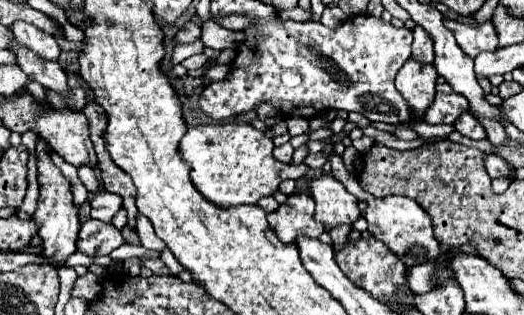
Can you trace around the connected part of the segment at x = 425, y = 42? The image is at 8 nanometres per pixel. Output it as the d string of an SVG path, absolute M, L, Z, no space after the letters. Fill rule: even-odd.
M422 26L414 28L412 58L422 62L422 64L432 64L434 62L434 46L432 46L432 40L428 38L428 34L426 34L426 30Z

